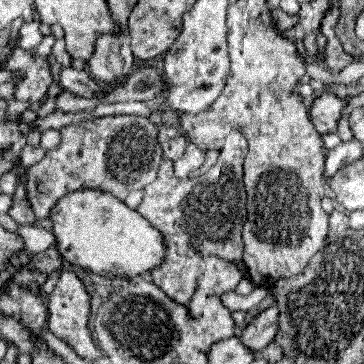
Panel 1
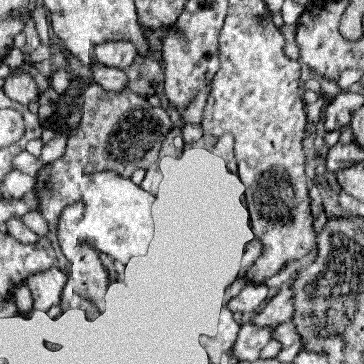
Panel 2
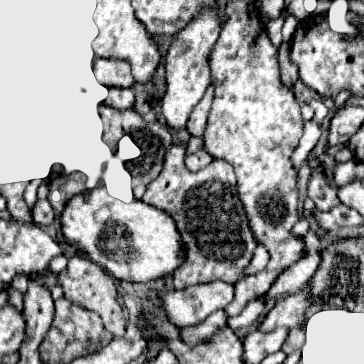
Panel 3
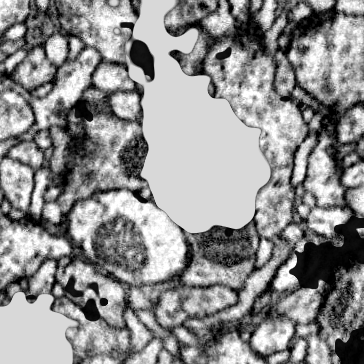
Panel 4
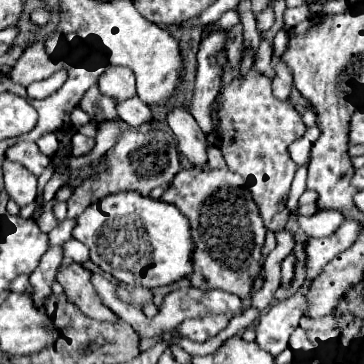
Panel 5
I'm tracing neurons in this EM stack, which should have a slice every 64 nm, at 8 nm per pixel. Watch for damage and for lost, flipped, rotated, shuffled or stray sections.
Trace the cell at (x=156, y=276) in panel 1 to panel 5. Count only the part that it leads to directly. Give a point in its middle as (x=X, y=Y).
(x=229, y=232)

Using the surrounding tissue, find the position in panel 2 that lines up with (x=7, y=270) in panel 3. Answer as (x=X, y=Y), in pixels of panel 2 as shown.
(x=6, y=283)

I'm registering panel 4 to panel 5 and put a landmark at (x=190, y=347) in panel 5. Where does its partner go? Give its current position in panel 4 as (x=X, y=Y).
(x=190, y=347)

